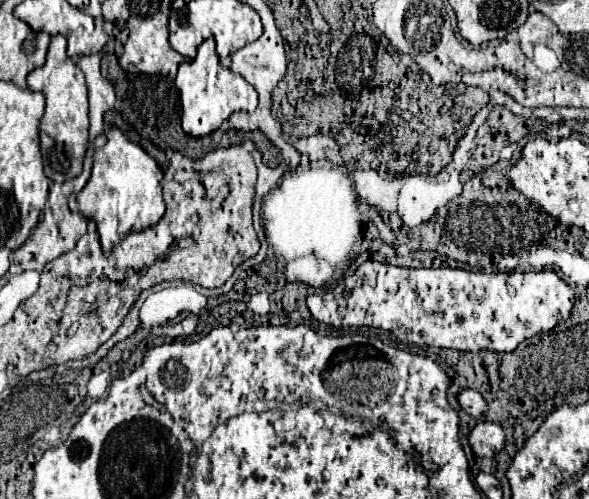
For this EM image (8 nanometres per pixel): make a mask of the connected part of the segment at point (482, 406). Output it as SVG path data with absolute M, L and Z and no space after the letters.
M462 389L458 393L458 405L472 417L480 417L486 411L486 401L476 389Z

